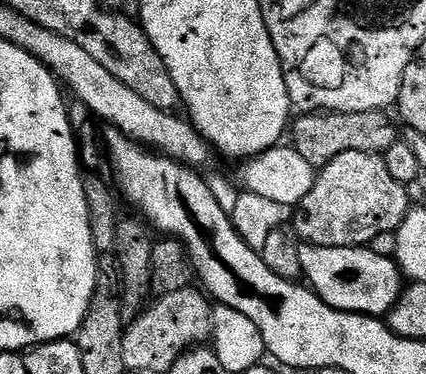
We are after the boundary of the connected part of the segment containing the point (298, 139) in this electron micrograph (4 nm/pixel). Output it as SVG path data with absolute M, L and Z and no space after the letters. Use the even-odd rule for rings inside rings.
M380 110L368 112L310 112L295 119L292 126L294 139L292 144L296 150L315 168L327 166L328 163L344 152L368 152L369 154L385 155L394 142L399 141L400 130L394 127L389 113Z

